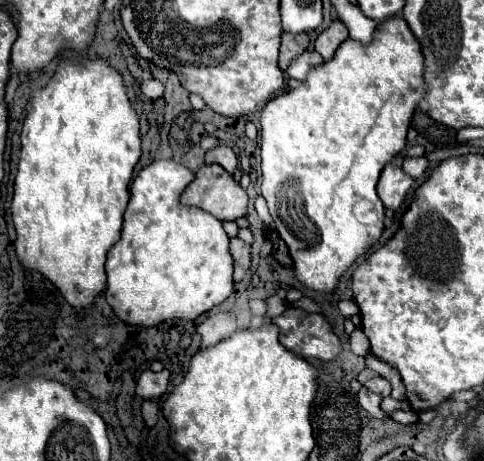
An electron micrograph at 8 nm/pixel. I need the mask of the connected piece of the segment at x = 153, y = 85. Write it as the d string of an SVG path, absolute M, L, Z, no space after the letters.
M149 80L149 82L141 82L141 92L151 100L159 100L165 92L165 86L159 80Z

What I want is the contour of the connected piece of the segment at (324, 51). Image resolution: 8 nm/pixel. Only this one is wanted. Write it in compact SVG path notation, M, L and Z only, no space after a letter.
M337 20L327 30L323 30L315 40L315 50L323 56L323 60L331 60L335 56L335 50L349 38L347 28Z

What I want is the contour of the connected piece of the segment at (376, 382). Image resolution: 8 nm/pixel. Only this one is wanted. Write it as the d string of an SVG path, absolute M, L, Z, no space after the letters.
M371 378L365 382L365 388L369 392L375 392L379 396L389 396L391 394L391 384L385 378Z

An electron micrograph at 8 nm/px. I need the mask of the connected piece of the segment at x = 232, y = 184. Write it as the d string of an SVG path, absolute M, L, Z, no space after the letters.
M201 166L195 180L181 194L185 206L197 206L219 220L239 220L247 216L249 196L245 188L221 166Z

